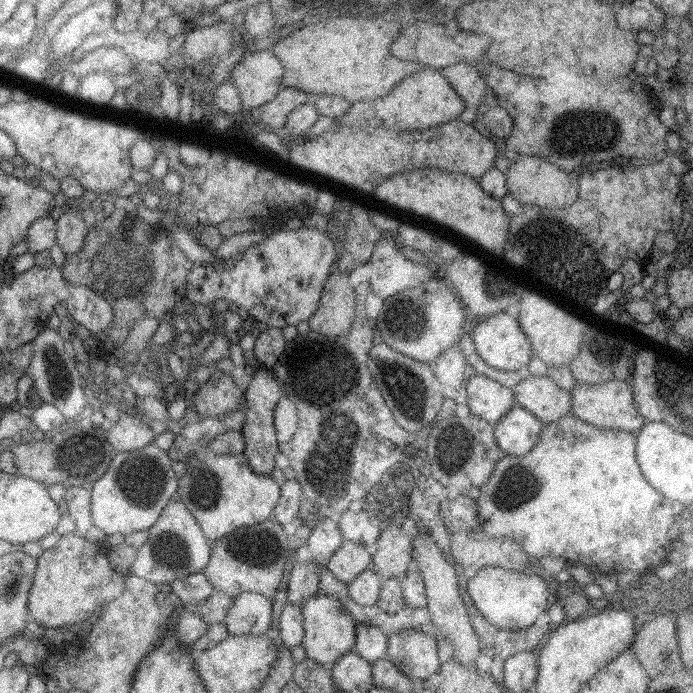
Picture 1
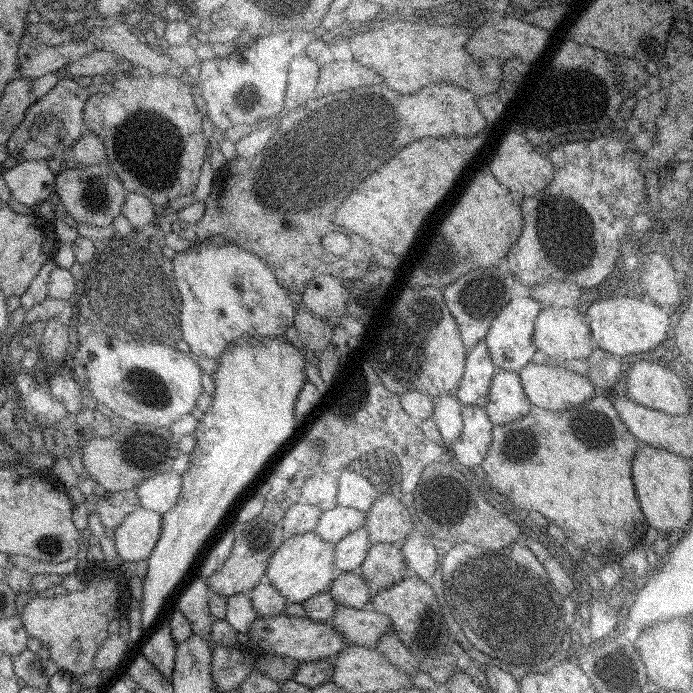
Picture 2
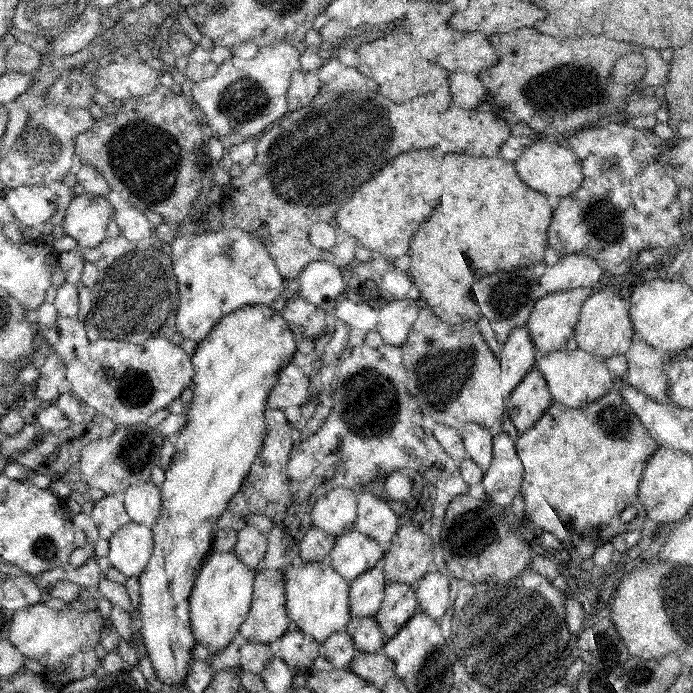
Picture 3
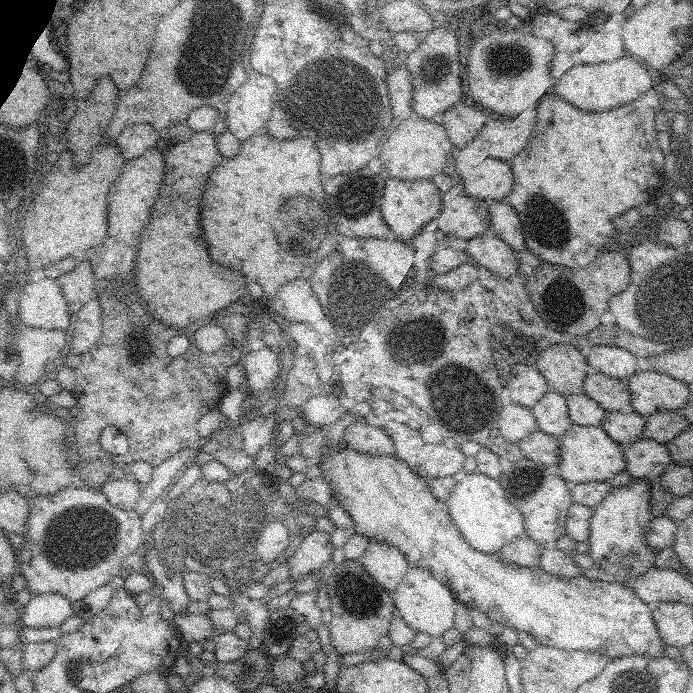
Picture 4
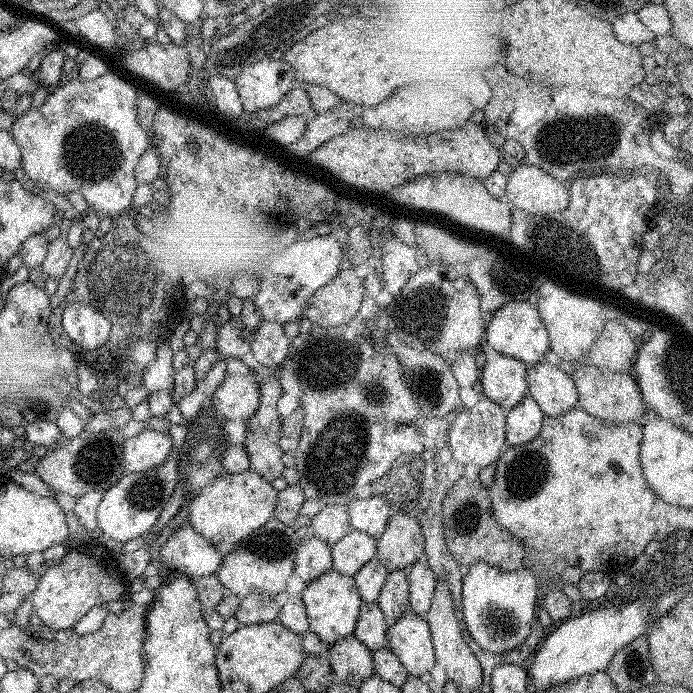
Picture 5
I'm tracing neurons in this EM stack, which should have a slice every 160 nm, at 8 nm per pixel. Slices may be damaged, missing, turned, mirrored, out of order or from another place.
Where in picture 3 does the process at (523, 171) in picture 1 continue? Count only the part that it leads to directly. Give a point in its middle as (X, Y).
(546, 167)

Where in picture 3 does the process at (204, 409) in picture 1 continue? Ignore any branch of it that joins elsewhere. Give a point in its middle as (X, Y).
(292, 390)

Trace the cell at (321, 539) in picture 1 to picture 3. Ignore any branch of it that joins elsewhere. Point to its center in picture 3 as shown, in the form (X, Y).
(336, 512)

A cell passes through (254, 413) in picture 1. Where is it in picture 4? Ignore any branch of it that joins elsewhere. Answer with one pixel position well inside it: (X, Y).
(431, 461)

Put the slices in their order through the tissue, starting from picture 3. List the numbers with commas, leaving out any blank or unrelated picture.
3, 2, 4, 5, 1

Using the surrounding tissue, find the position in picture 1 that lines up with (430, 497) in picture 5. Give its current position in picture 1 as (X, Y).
(423, 505)

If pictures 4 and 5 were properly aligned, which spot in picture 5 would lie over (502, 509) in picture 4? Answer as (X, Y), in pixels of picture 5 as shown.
(245, 536)

